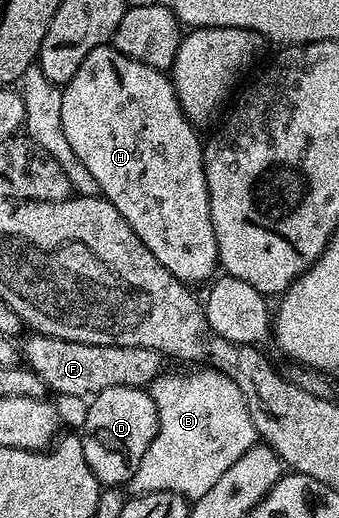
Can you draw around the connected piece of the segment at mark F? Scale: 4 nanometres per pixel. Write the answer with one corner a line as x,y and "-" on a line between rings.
29,333
29,338
22,342
22,358
27,369
36,373
40,381
44,383
49,391
57,390
60,394
73,394
80,398
83,394
93,396
104,389
115,386
147,387
155,378
162,373
162,355
150,348
138,348
137,346
115,346
114,344
82,344
71,342
65,338
51,338
48,334

